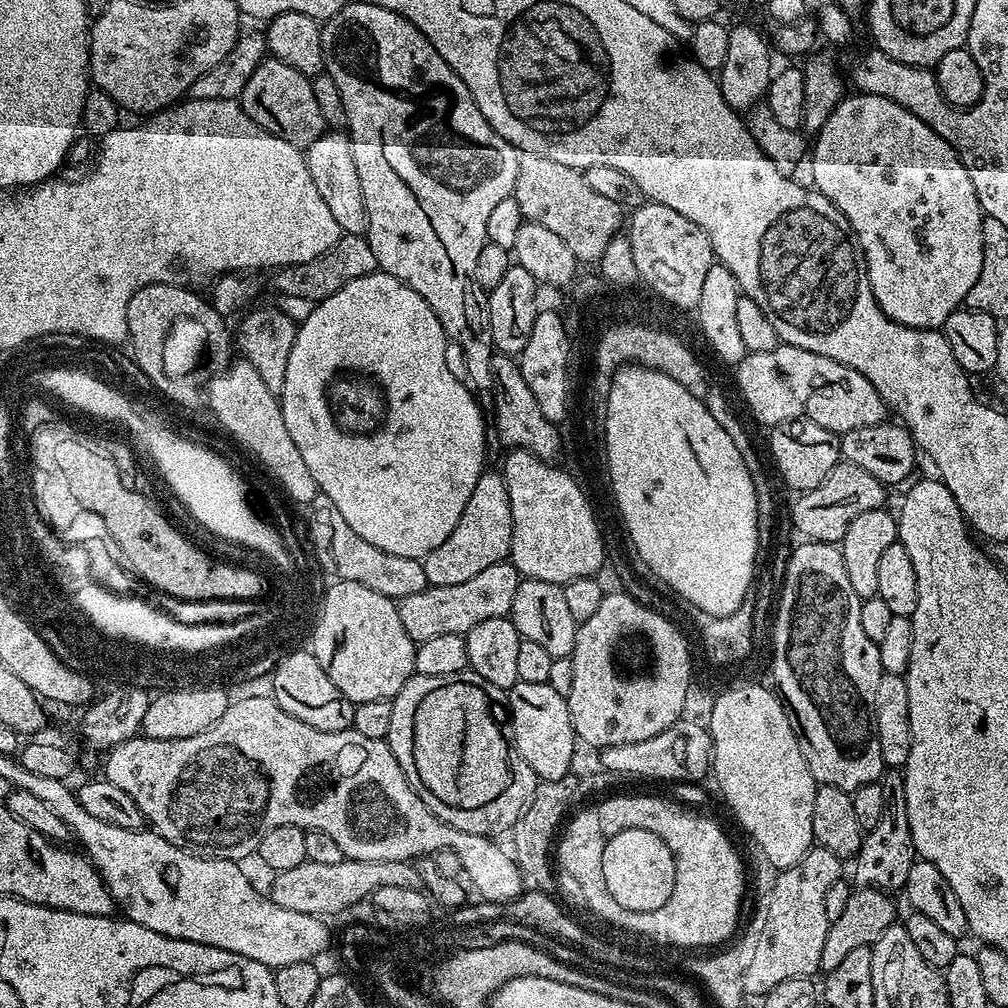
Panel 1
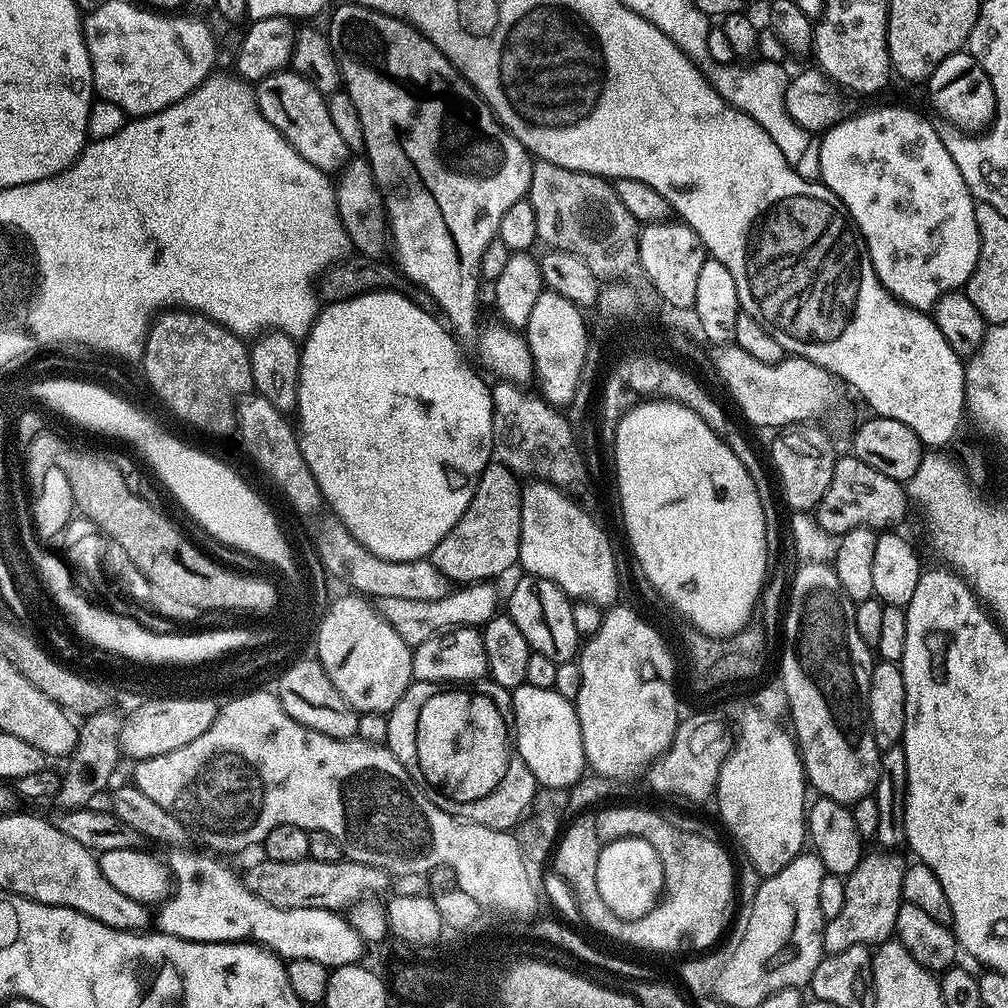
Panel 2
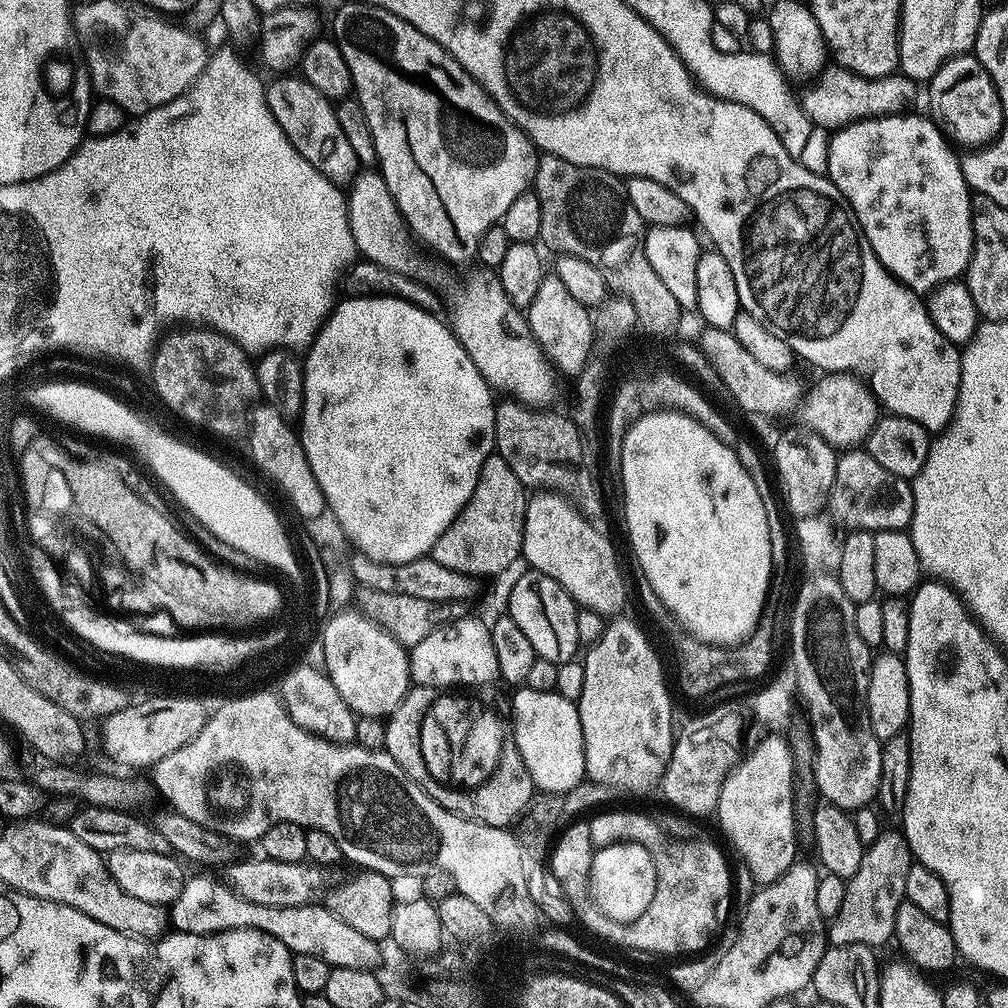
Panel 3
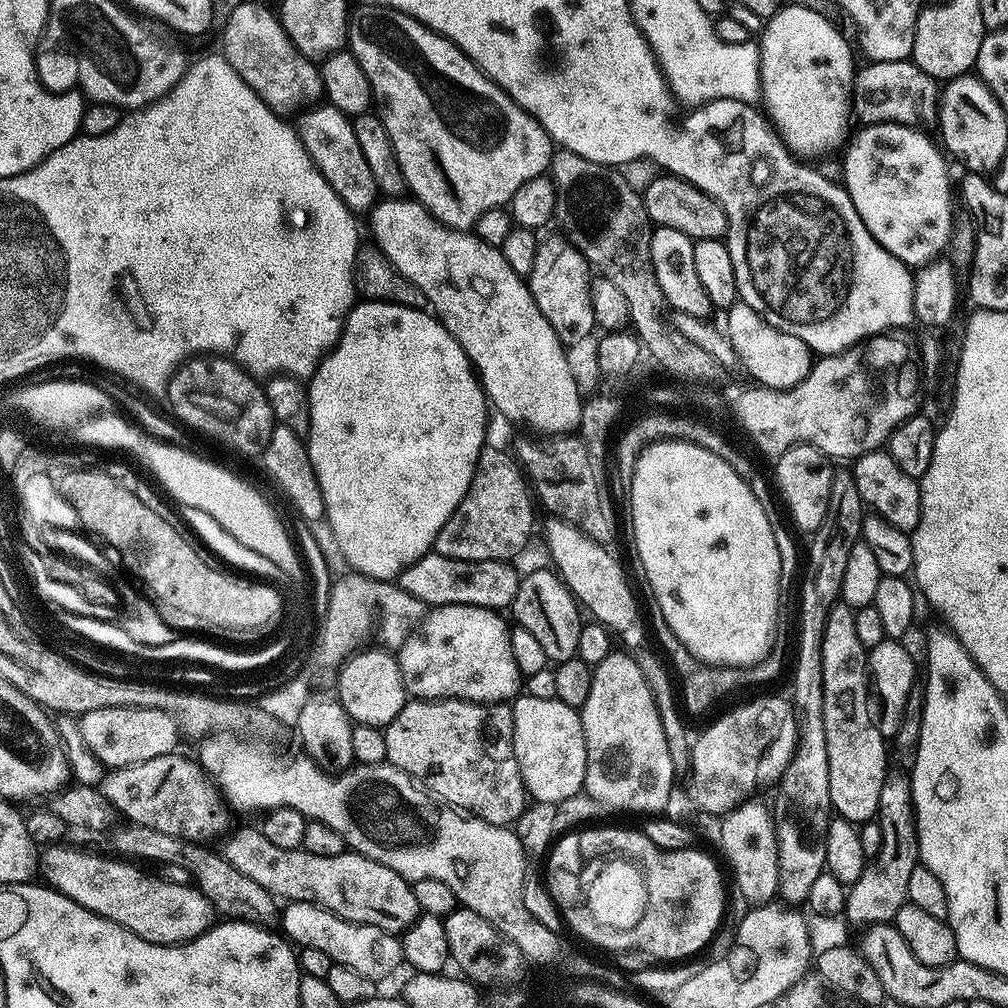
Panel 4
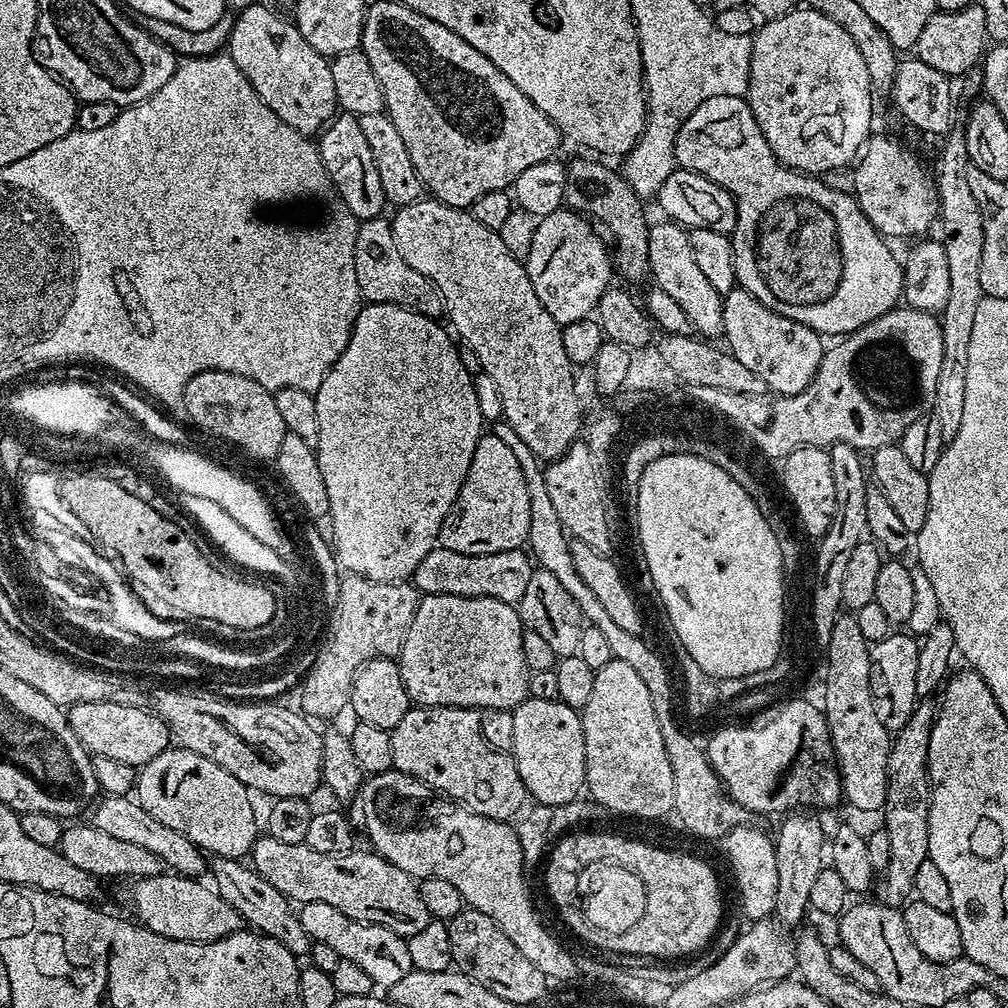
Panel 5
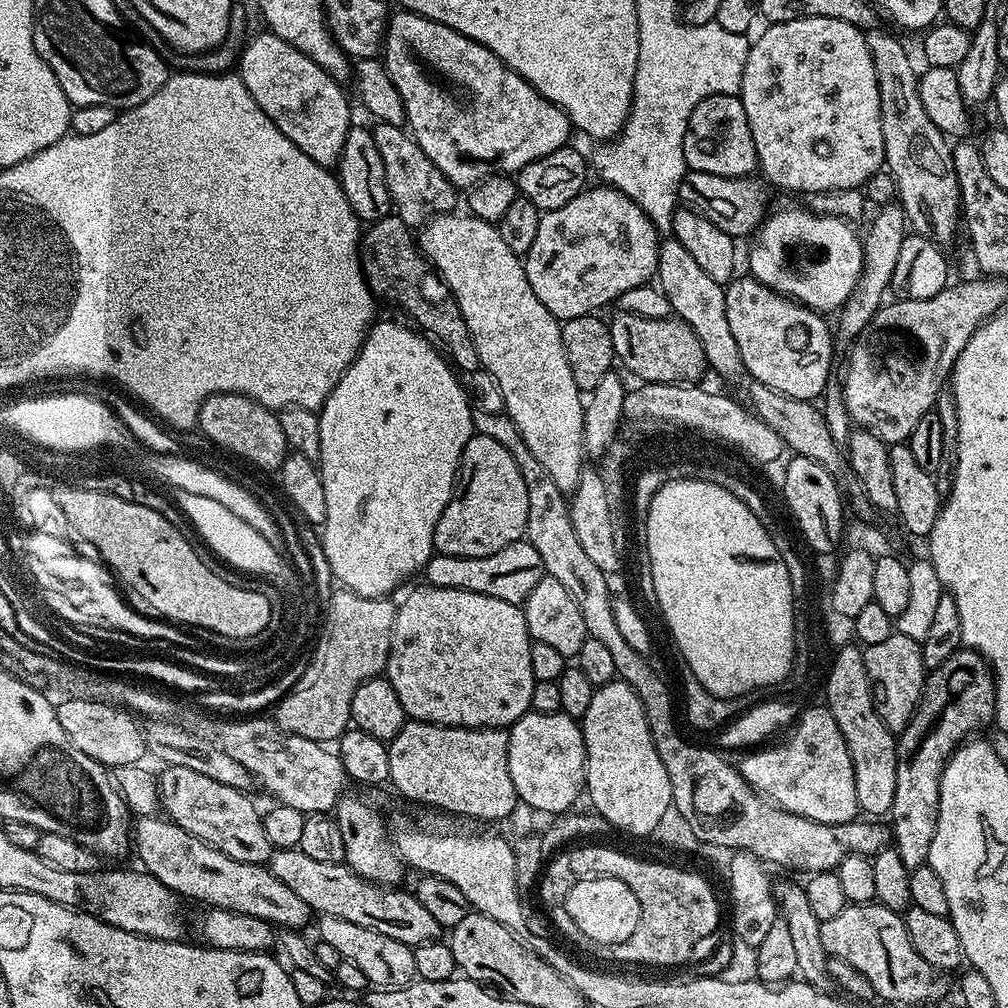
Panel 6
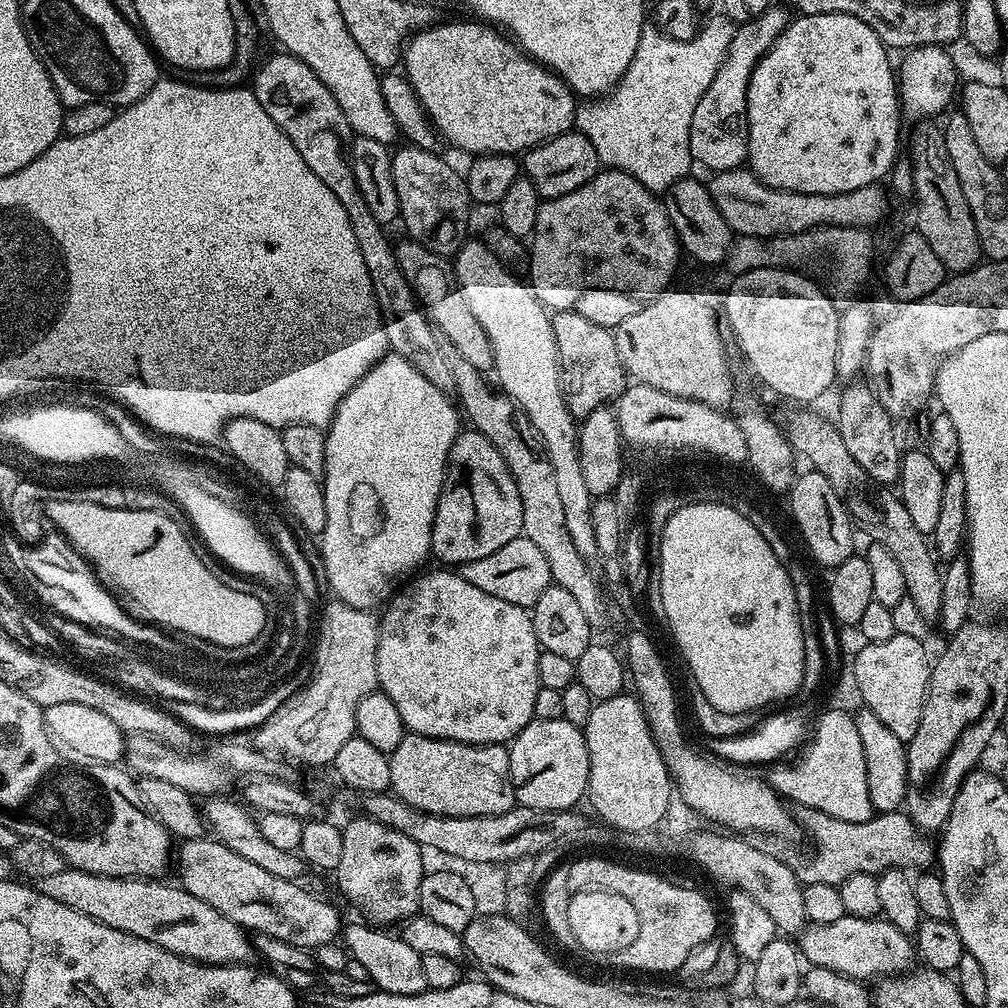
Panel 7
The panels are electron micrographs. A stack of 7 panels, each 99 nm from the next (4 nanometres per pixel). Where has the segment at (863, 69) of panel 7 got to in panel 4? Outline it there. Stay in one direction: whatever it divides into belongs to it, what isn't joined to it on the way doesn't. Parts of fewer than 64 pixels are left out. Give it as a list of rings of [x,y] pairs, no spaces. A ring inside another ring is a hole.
[[[788,2],[766,21],[758,36],[763,107],[785,145],[800,158],[808,158],[804,156],[824,152],[827,148],[839,149],[850,136],[848,116],[850,120],[852,80],[857,69],[857,65],[852,64],[853,45],[850,40],[848,45],[847,38],[824,15],[823,11]]]

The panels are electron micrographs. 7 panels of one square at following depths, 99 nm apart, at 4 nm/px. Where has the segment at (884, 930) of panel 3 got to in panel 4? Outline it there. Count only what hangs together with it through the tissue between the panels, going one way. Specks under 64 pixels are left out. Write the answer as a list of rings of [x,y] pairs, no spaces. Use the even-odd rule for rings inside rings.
[[[889,778],[882,786],[882,798],[878,798],[876,811],[882,830],[882,846],[878,854],[867,861],[862,878],[847,889],[848,901],[842,913],[843,919],[864,926],[887,925],[895,921],[899,908],[908,903],[910,874],[920,863],[916,811],[912,805],[912,790],[907,779]]]

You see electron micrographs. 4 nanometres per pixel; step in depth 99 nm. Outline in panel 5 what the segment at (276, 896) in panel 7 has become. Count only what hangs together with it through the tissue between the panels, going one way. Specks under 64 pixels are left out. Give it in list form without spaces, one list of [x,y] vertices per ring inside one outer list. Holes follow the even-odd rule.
[[[104,794],[99,797],[95,808],[96,813],[90,816],[90,822],[95,828],[111,834],[113,838],[134,842],[135,845],[150,850],[150,854],[157,856],[164,863],[165,869],[171,870],[175,875],[196,878],[201,875],[199,872],[203,868],[205,871],[206,860],[203,860],[205,857],[202,855],[202,849],[190,842],[190,838],[178,834],[178,830],[170,830],[170,826],[162,826],[162,822],[158,822],[156,818],[150,818],[150,814],[146,814],[146,810],[142,810],[135,799]]]

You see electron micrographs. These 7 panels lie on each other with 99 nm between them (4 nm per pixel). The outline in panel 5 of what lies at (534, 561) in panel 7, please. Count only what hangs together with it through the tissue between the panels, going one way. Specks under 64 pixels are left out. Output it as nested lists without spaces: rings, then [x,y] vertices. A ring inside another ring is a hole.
[[[435,547],[418,562],[410,583],[425,596],[452,594],[470,598],[498,598],[498,602],[519,605],[534,571],[534,561],[524,548],[502,554],[458,554],[455,550]]]

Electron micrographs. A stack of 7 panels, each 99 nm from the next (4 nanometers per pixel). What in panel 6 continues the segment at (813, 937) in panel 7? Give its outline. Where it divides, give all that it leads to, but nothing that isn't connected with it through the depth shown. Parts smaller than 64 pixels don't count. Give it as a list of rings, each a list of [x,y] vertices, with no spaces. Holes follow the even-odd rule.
[[[878,902],[871,904],[847,904],[835,918],[820,921],[822,946],[834,960],[845,960],[858,974],[863,974],[874,986],[877,997],[882,1001],[893,1000],[896,1004],[932,1004],[940,1000],[948,992],[949,978],[939,968],[935,968],[922,958],[911,944],[910,934],[907,932],[905,917],[899,912],[890,910]]]

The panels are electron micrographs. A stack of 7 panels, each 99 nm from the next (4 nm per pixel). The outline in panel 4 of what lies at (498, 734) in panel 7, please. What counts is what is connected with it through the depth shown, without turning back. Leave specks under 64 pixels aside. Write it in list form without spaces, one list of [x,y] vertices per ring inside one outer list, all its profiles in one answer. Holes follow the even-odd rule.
[[[447,604],[432,608],[421,620],[420,627],[398,649],[407,695],[426,700],[473,700],[475,704],[511,701],[521,691],[522,677],[518,662],[514,662],[514,652],[510,650],[510,624],[500,616],[503,615],[497,609],[482,606]]]

